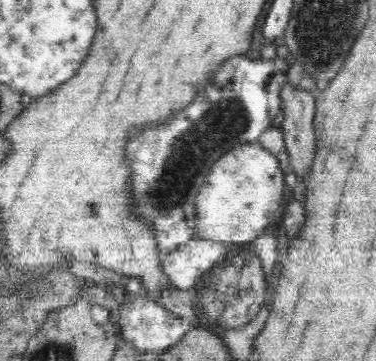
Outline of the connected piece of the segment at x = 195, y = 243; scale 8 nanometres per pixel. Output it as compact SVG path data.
M195 237L162 254L161 266L173 287L194 291L227 255L221 242Z

